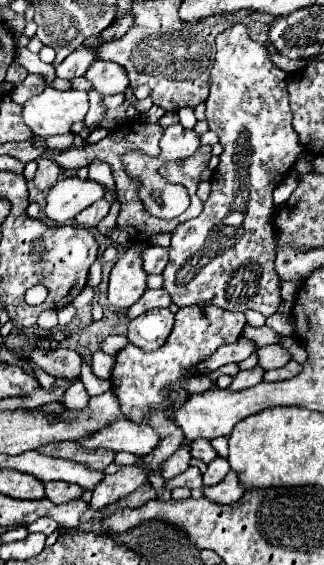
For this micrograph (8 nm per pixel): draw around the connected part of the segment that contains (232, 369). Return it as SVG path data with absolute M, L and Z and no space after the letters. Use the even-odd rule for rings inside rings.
M231 363L218 368L217 370L215 370L215 372L209 373L208 376L213 382L213 385L209 390L216 390L218 388L216 381L221 375L229 374L230 376L235 377L239 371L240 370L239 370L238 364Z

